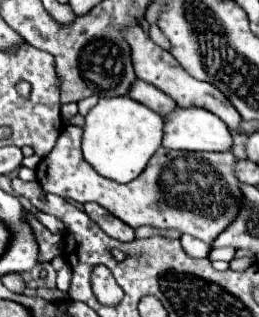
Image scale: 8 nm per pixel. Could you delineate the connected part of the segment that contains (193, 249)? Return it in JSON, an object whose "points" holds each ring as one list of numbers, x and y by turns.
{"points":[[182,235,180,241,182,241,184,251,186,251,188,255,192,255,192,257,204,257,204,259,208,259,208,255,210,255,210,251,212,251,210,245,206,245,204,241,194,239,194,237,190,237,190,235]]}

